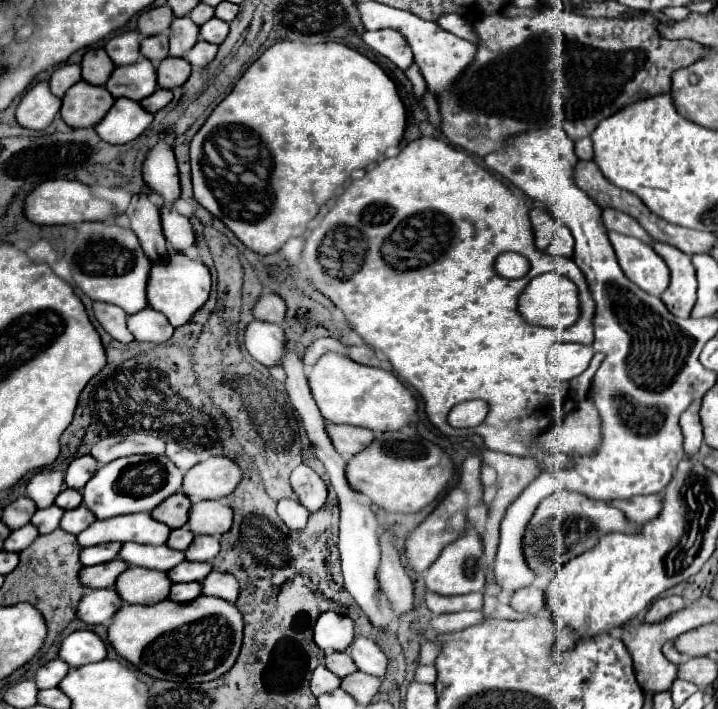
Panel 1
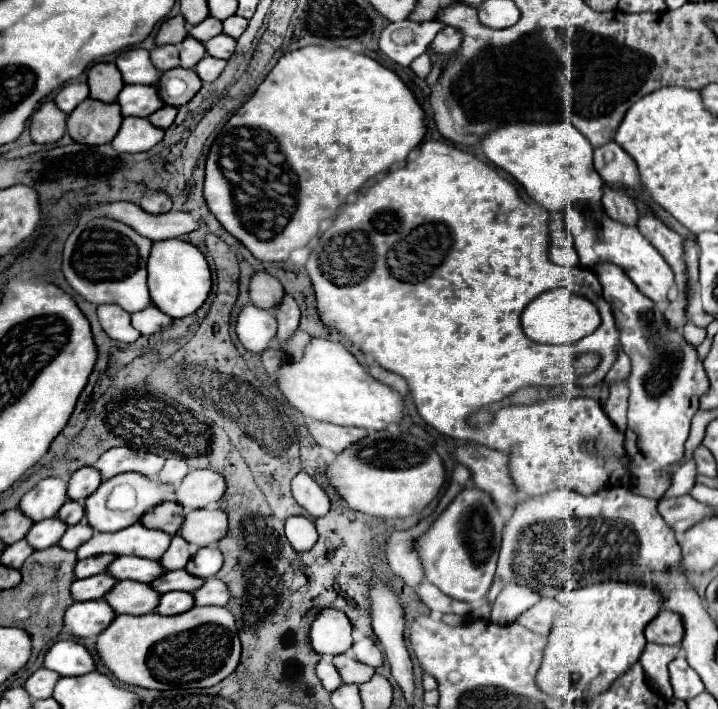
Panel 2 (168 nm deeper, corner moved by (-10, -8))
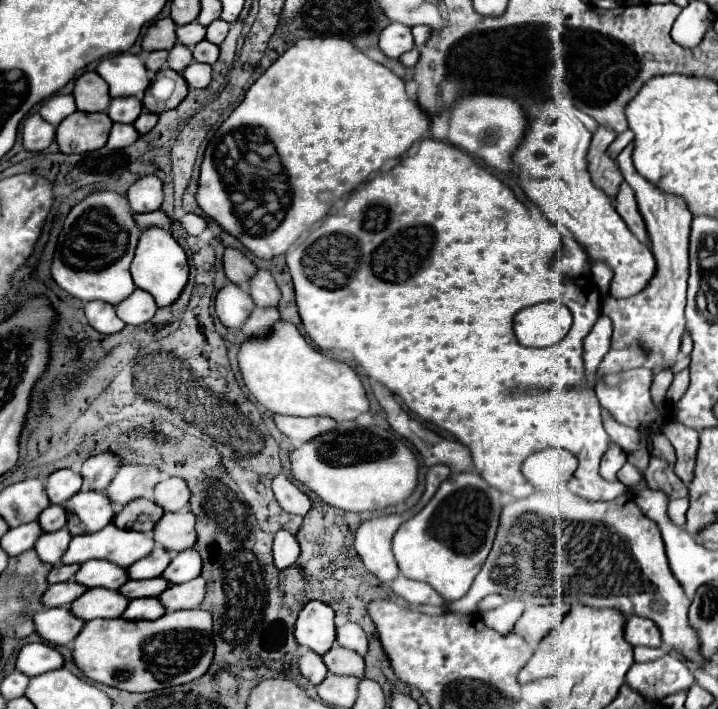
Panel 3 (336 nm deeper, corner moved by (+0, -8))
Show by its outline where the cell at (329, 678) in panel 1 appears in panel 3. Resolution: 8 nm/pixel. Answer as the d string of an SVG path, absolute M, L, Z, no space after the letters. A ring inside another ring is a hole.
M304 650L300 654L298 666L300 666L302 676L308 678L312 684L320 684L326 678L326 672L328 672L326 666L324 666L324 662L322 662L322 656L318 656L312 650Z

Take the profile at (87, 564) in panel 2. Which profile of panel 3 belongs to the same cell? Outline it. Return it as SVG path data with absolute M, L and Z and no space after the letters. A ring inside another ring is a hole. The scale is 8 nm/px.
M56 564L56 566L52 568L52 572L48 574L48 580L50 580L50 584L72 580L78 570L80 570L80 564L60 564L60 566Z

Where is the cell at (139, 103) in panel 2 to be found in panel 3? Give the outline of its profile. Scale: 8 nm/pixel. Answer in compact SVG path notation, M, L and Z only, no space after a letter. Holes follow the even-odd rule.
M120 96L120 98L112 98L110 106L108 106L108 116L114 122L124 122L124 124L132 124L142 112L142 100L138 100L136 96Z

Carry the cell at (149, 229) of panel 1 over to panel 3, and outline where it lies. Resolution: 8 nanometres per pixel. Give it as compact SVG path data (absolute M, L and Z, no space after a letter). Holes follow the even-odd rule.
M144 176L128 190L128 200L134 212L158 210L162 204L162 182L156 176Z

